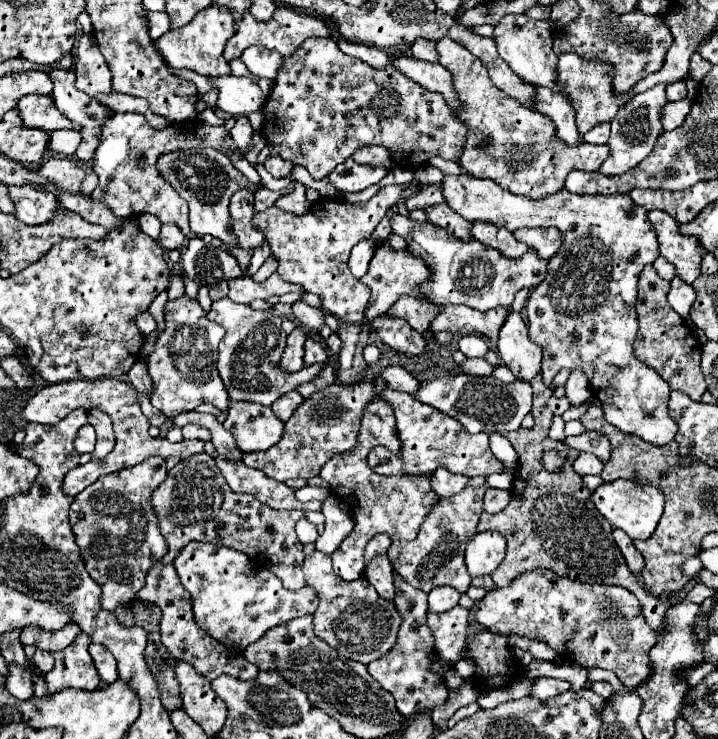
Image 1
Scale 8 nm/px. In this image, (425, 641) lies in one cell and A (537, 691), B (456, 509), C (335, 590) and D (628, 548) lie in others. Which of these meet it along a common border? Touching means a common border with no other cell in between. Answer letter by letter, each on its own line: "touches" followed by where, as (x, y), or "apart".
A: apart
B: touches (410, 584)
C: touches (397, 633)
D: apart

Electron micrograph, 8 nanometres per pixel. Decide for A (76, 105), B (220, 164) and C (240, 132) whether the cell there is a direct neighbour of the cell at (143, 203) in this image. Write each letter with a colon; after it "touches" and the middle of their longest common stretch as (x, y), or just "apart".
A: touches (100, 136)
B: touches (172, 151)
C: touches (233, 141)

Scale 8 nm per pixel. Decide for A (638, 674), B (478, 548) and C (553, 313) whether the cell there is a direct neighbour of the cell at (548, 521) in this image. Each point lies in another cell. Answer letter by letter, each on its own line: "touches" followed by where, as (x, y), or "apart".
A: touches (587, 583)
B: touches (505, 541)
C: touches (544, 381)

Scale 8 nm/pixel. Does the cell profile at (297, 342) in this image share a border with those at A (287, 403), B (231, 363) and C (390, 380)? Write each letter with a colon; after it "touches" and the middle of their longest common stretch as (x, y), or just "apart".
A: apart
B: touches (281, 356)
C: apart

